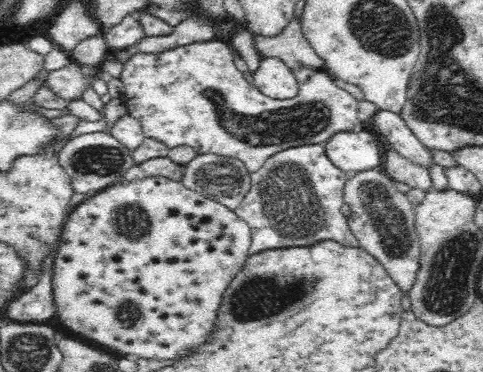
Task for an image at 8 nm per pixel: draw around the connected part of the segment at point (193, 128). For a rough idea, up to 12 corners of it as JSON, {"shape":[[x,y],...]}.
{"shape":[[221,40],[130,57],[144,135],[240,160],[363,121],[325,70],[290,100],[250,86]]}

